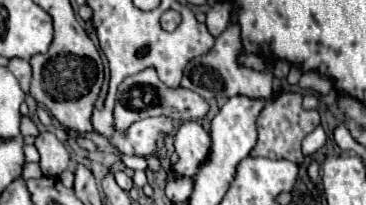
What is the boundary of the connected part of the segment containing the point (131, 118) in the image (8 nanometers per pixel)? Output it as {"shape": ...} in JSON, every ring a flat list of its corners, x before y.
{"shape":[[146,69,132,77,126,77,120,83,118,95,116,95,116,105,114,105,114,127,120,133,126,133,132,123,146,119,146,117,166,115,172,121,188,121,188,119,202,119,206,115,206,111,208,111,208,103,198,93,184,89,184,87,172,89,158,79,154,69]]}

